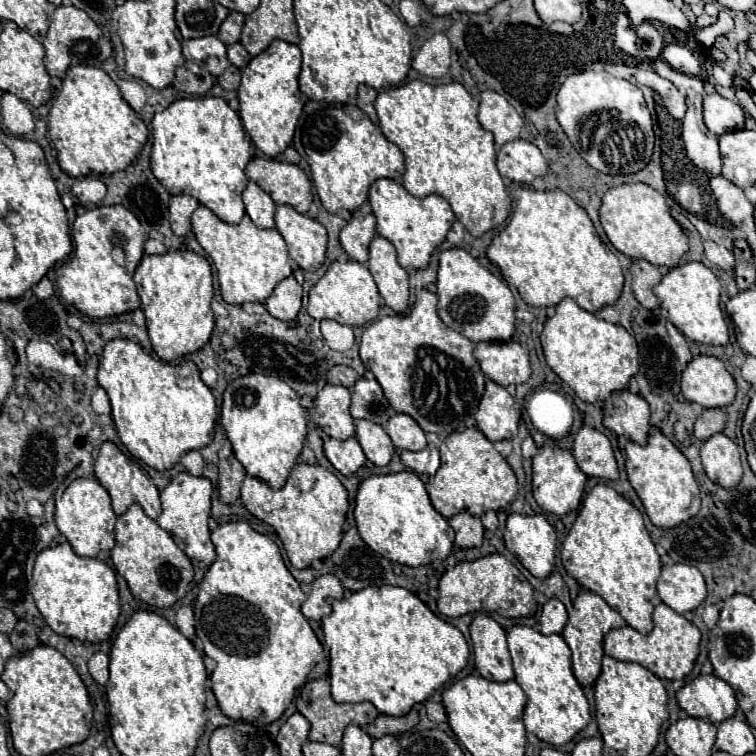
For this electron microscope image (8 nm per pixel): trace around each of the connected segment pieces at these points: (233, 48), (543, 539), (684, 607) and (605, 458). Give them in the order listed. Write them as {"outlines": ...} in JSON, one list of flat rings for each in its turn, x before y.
{"outlines":[[[236,43,236,45,230,45,230,47,228,47,228,59,230,59,230,63,234,63,236,67,246,67,252,57,250,57,250,53,248,53,240,43]],[[508,515,504,529,506,549,534,575,548,577,556,557,554,527,542,515]],[[676,563,672,567,664,565,656,589,660,599,676,613,692,611,706,599,702,573,696,567,682,563]],[[582,427,574,439,572,455,576,465,588,477,618,479,618,465,614,461,614,451,608,437,592,427]]]}

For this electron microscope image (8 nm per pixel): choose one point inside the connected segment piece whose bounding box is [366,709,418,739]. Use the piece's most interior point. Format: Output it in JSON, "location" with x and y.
{"location":[383,725]}

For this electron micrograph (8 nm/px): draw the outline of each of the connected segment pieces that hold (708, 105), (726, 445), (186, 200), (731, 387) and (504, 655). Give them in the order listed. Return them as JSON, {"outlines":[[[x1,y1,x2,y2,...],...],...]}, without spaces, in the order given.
{"outlines":[[[710,93,704,97,704,123,716,135,732,129,742,129,744,109,720,93]],[[716,433,702,443,702,465,710,481,722,487,732,487,742,477,738,445,724,433]],[[176,195,170,201,170,225,174,235,184,237,190,233,190,217,200,203,190,195]],[[698,355,682,371,682,393,702,407,726,407,734,401,736,383,720,359]],[[476,615,470,625,475,669,490,681,514,679,506,631,492,617]]]}

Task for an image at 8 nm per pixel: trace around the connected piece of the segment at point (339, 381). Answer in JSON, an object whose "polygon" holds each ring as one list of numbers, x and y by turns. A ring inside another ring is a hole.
{"polygon":[[334,365,330,371,328,371,328,383,332,385,342,385,346,389,352,389,352,385,356,383,356,371,346,367,346,365]]}

